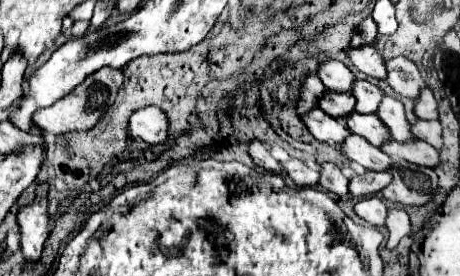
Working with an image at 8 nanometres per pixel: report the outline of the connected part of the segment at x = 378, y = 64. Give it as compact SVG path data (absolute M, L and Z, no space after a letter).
M359 47L359 49L353 49L351 51L351 63L355 69L371 75L371 77L377 77L377 79L385 79L387 77L387 63L385 63L385 57L373 49L373 47Z

